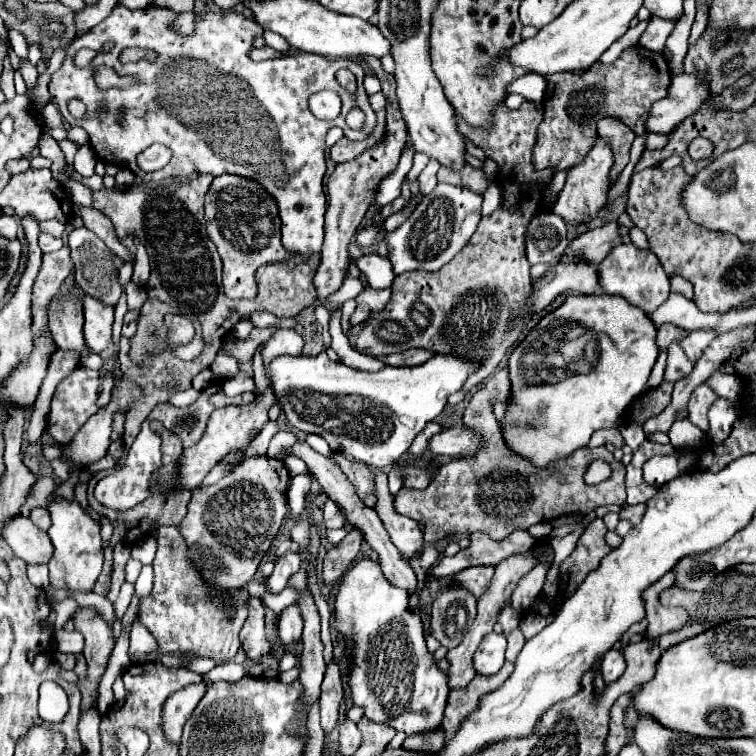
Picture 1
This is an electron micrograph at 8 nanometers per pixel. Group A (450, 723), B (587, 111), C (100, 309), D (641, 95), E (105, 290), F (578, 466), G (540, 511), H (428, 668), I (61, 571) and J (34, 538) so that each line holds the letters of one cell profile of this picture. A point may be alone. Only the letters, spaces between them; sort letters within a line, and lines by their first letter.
A
B D
C
E
F G
H
I
J

